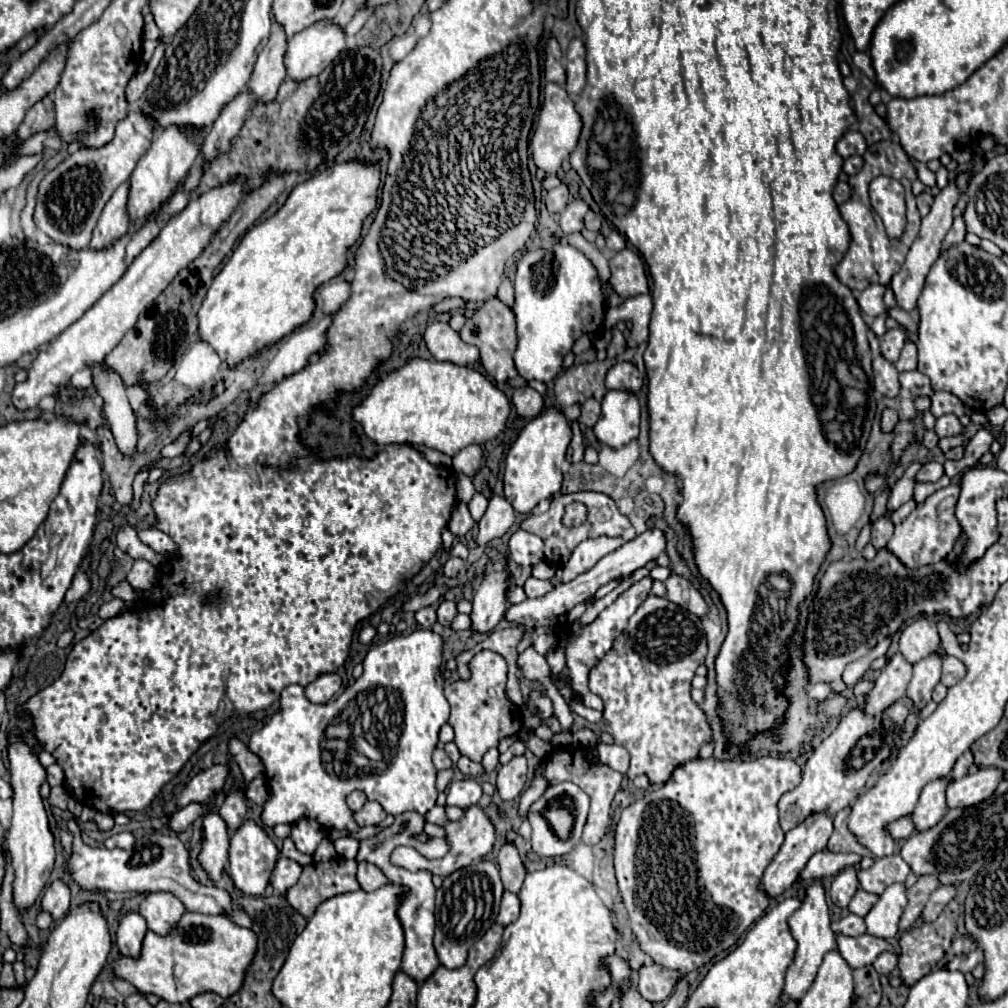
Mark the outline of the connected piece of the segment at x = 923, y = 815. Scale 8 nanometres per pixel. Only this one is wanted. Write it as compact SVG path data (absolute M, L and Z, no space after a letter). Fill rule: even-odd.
M945 780L929 782L923 788L919 802L911 814L911 820L913 820L917 832L925 832L925 830L933 828L945 816L945 812L947 812L945 788L947 788Z

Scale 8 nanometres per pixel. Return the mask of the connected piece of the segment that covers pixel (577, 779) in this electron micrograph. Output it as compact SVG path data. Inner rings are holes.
M567 746L567 748L559 748L559 750L553 750L553 754L549 756L549 760L545 762L545 776L549 780L549 784L557 784L557 782L563 782L563 780L571 780L575 782L579 788L583 788L589 798L591 798L591 810L589 810L589 818L587 818L587 824L583 828L583 842L593 846L597 844L609 824L611 824L611 818L609 818L609 810L611 810L611 802L613 802L613 796L617 794L619 786L621 786L621 774L605 764L593 764L589 758L587 758L587 752L583 748L573 748L573 746Z

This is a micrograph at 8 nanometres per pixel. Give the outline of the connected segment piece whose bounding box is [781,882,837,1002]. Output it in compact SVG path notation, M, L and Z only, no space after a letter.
M813 882L813 884L809 884L809 888L805 892L801 908L789 918L789 928L791 928L791 934L795 938L795 942L797 942L797 952L795 952L793 964L787 970L781 1002L799 1000L809 990L809 986L813 984L813 980L817 976L817 970L819 970L819 966L823 962L825 952L837 948L835 934L829 928L829 922L831 920L829 920L829 908L827 908L827 902L825 902L825 888L823 888L821 882Z

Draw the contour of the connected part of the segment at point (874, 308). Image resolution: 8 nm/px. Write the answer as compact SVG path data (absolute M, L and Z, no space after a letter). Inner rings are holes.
M869 284L869 286L859 294L857 302L859 302L861 310L863 310L867 316L875 318L875 316L879 316L879 314L885 314L885 306L883 306L883 294L885 294L885 290L887 290L887 286L883 286L883 284Z

